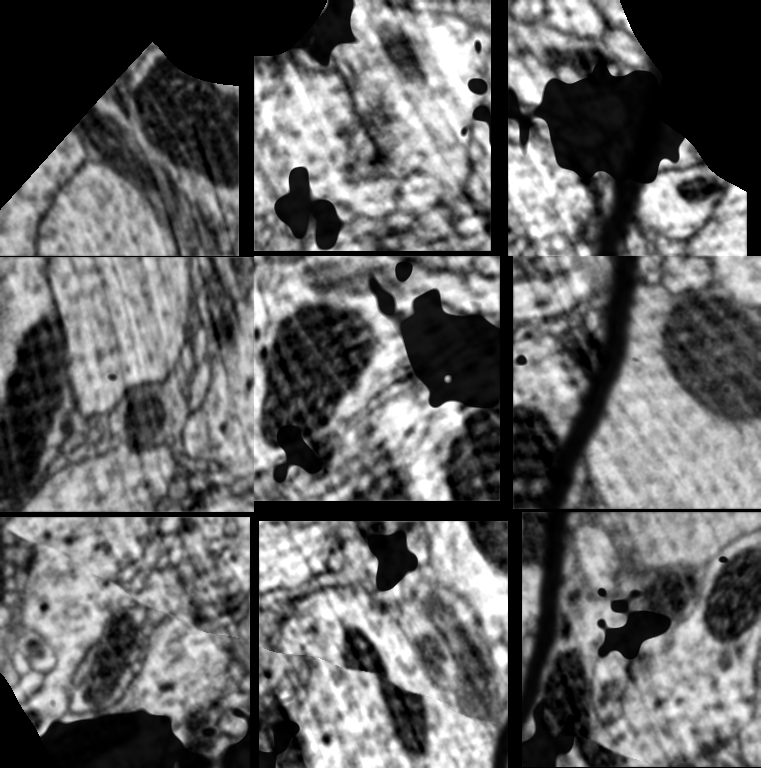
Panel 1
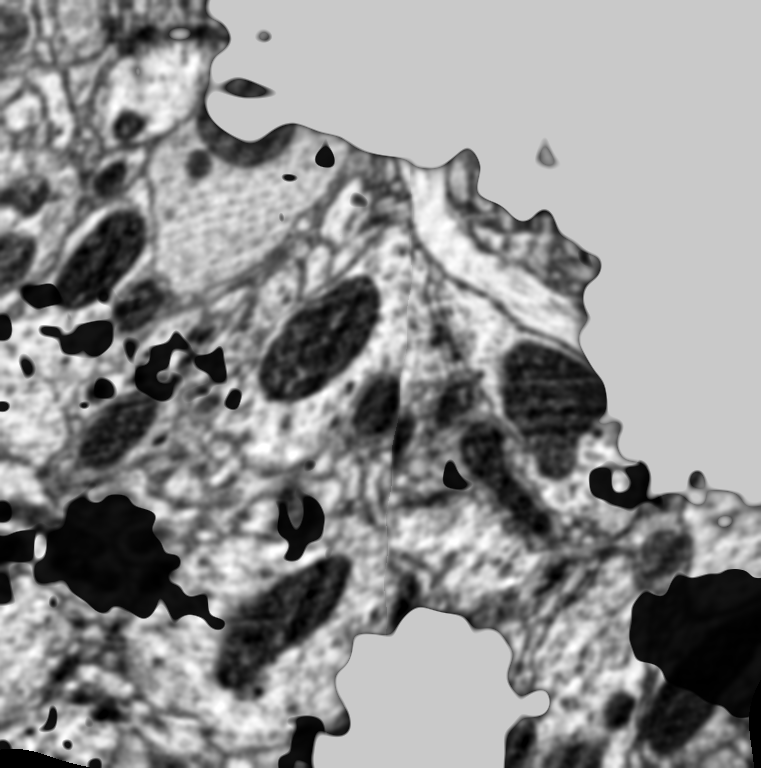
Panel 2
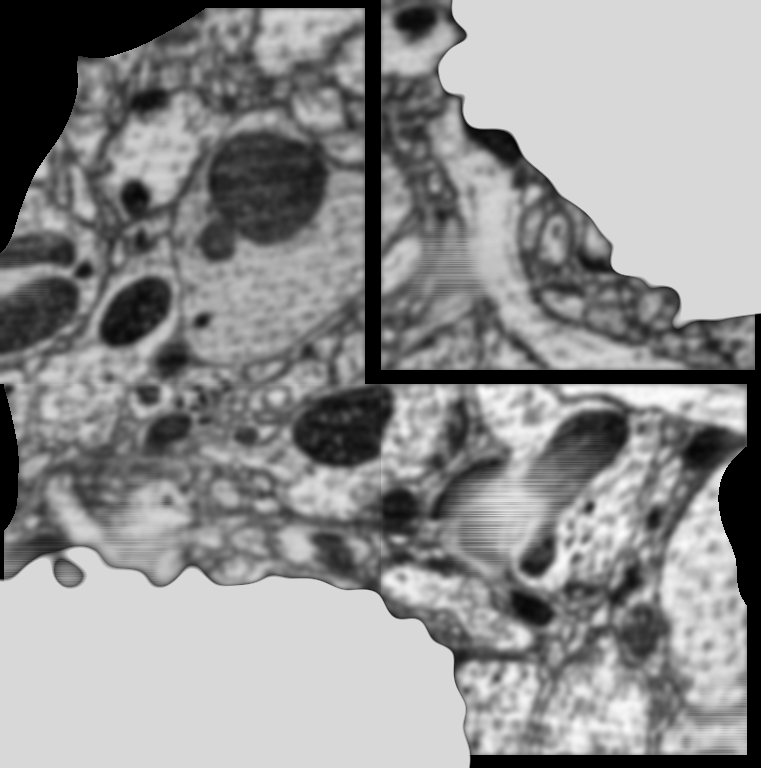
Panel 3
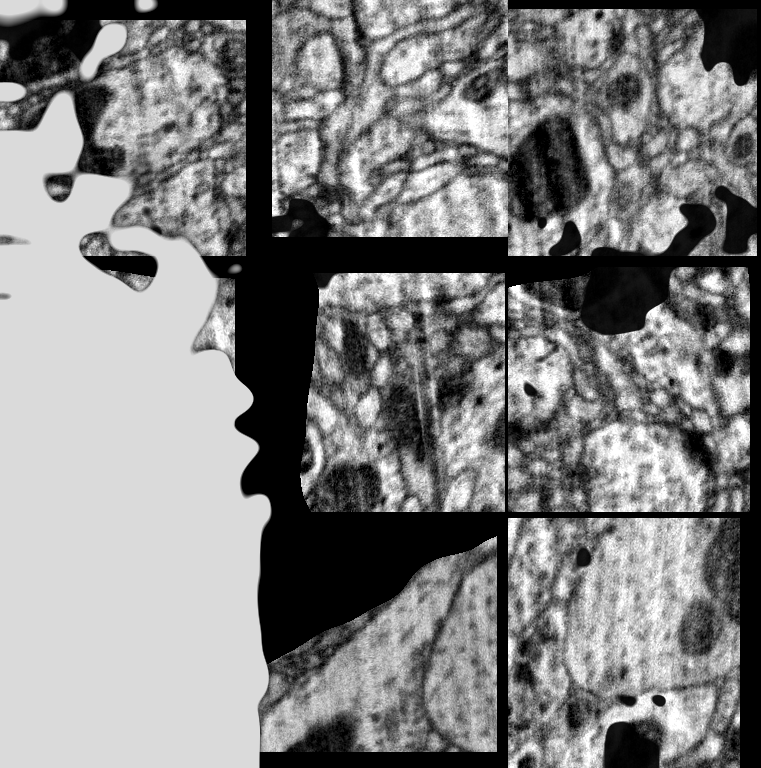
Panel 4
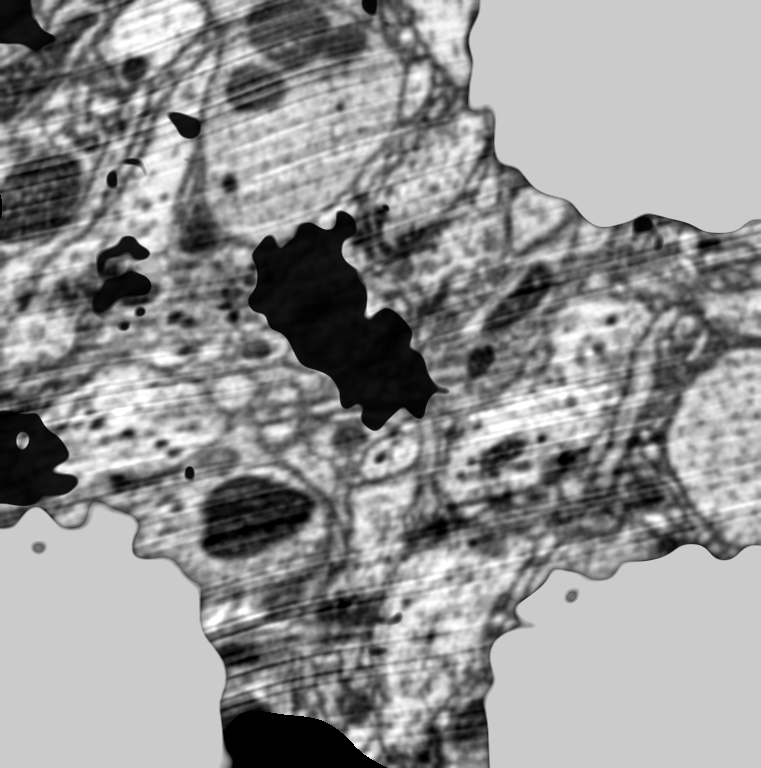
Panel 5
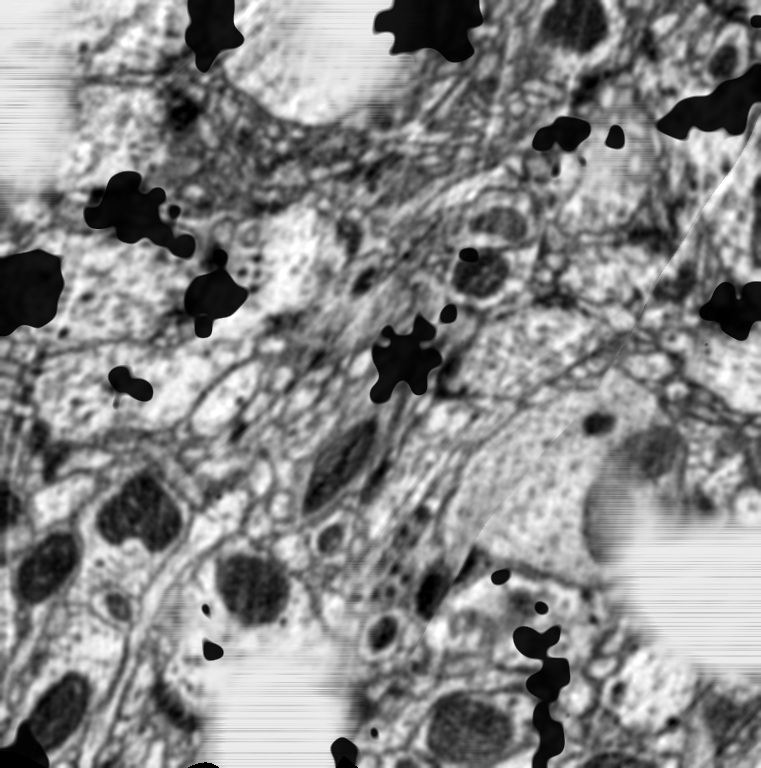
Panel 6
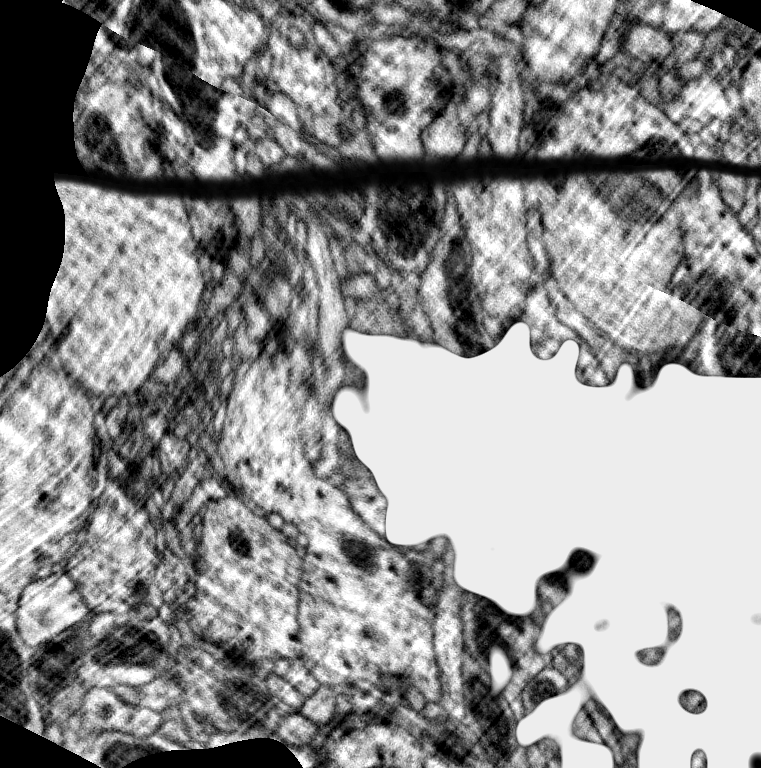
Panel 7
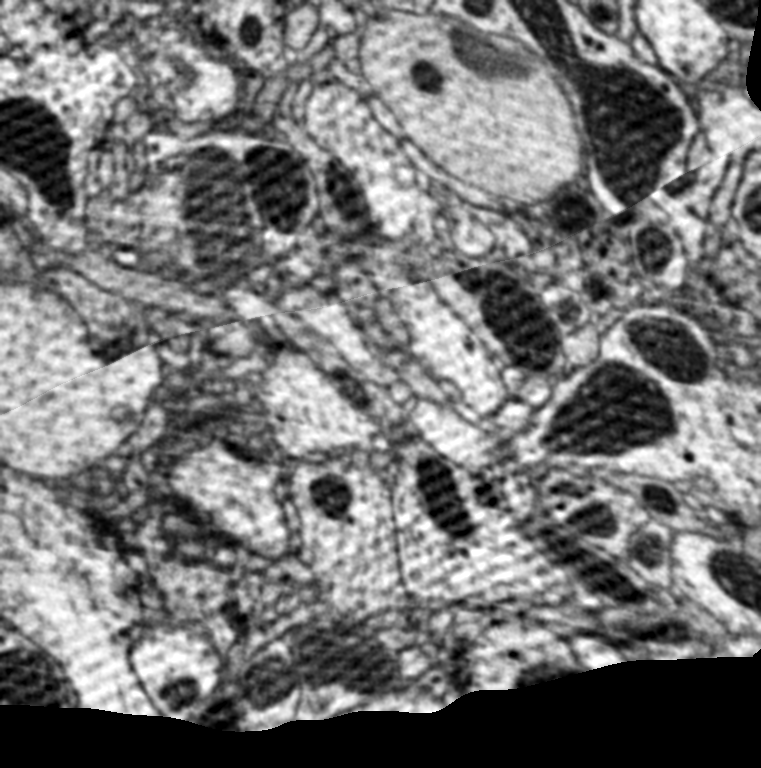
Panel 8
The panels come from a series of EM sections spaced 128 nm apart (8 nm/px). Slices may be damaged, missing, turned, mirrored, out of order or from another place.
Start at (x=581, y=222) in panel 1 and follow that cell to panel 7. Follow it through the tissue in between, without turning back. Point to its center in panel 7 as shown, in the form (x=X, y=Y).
(x=305, y=78)

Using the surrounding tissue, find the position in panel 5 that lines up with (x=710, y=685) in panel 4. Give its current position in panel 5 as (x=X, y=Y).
(x=196, y=90)

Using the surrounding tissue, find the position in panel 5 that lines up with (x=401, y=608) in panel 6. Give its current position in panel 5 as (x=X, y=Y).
(x=187, y=269)

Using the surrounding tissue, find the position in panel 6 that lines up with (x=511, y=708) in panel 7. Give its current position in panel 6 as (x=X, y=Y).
(x=78, y=574)

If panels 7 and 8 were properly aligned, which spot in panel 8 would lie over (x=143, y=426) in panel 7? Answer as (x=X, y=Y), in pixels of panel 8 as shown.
(x=145, y=476)

